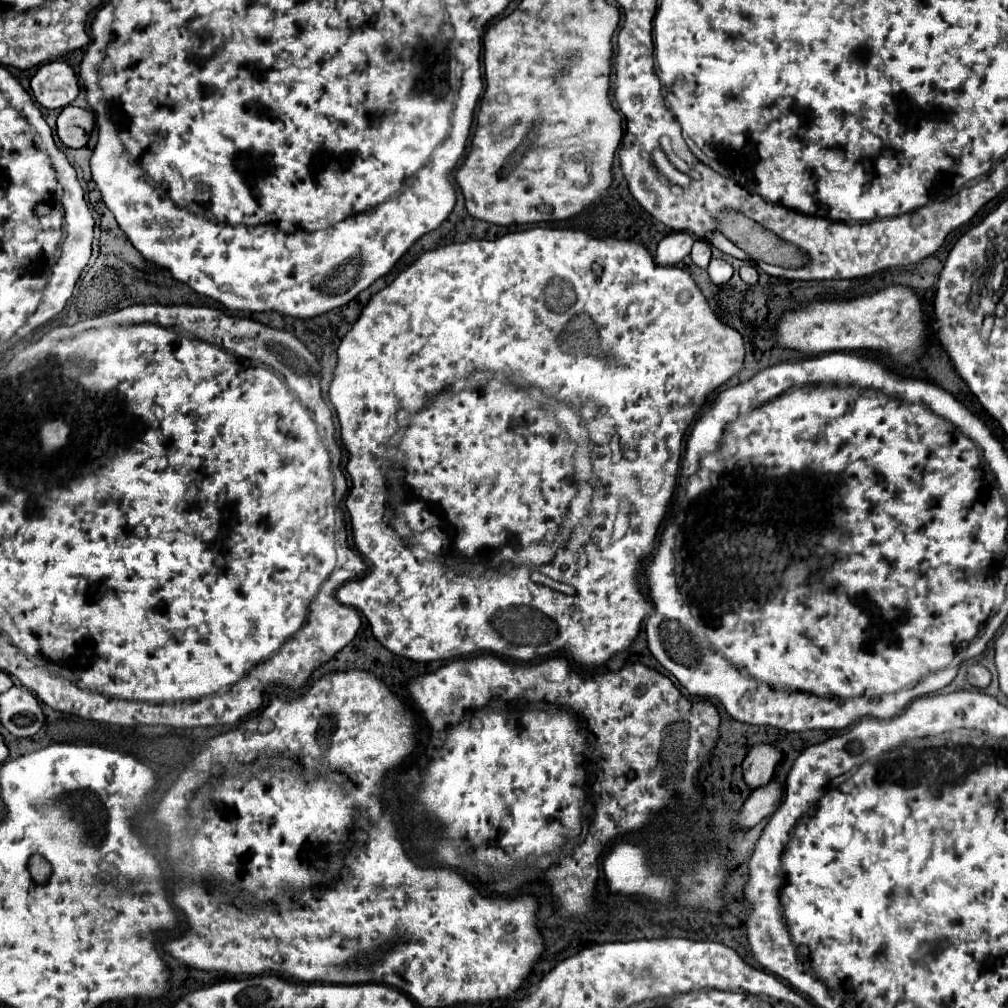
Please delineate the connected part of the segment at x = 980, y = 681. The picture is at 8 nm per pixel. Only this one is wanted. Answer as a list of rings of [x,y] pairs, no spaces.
[[[972,664],[972,666],[968,668],[968,682],[970,682],[972,686],[976,686],[976,688],[986,688],[986,686],[990,684],[990,680],[992,680],[992,674],[990,674],[990,670],[984,668],[982,664]]]

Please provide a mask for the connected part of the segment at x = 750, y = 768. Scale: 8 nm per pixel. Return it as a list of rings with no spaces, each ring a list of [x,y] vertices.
[[[758,744],[752,746],[746,760],[742,762],[744,782],[750,790],[768,784],[774,776],[774,770],[782,758],[782,752],[772,744]]]

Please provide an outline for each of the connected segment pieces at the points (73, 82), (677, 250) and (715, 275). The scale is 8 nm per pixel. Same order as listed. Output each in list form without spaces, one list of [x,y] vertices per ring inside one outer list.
[[[48,62],[30,80],[34,98],[46,108],[64,108],[80,92],[74,70],[66,62]]]
[[[676,232],[676,234],[668,234],[666,238],[662,238],[658,243],[658,254],[656,254],[656,262],[670,266],[680,262],[684,256],[690,254],[694,240],[690,234],[686,232]]]
[[[714,258],[708,266],[708,274],[714,284],[726,284],[732,278],[732,272],[734,272],[732,266],[722,258]]]

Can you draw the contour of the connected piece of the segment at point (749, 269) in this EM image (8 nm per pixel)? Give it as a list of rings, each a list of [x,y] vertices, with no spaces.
[[[744,264],[744,266],[740,268],[740,278],[742,278],[746,284],[756,284],[756,282],[758,282],[756,266],[754,266],[754,264]]]

